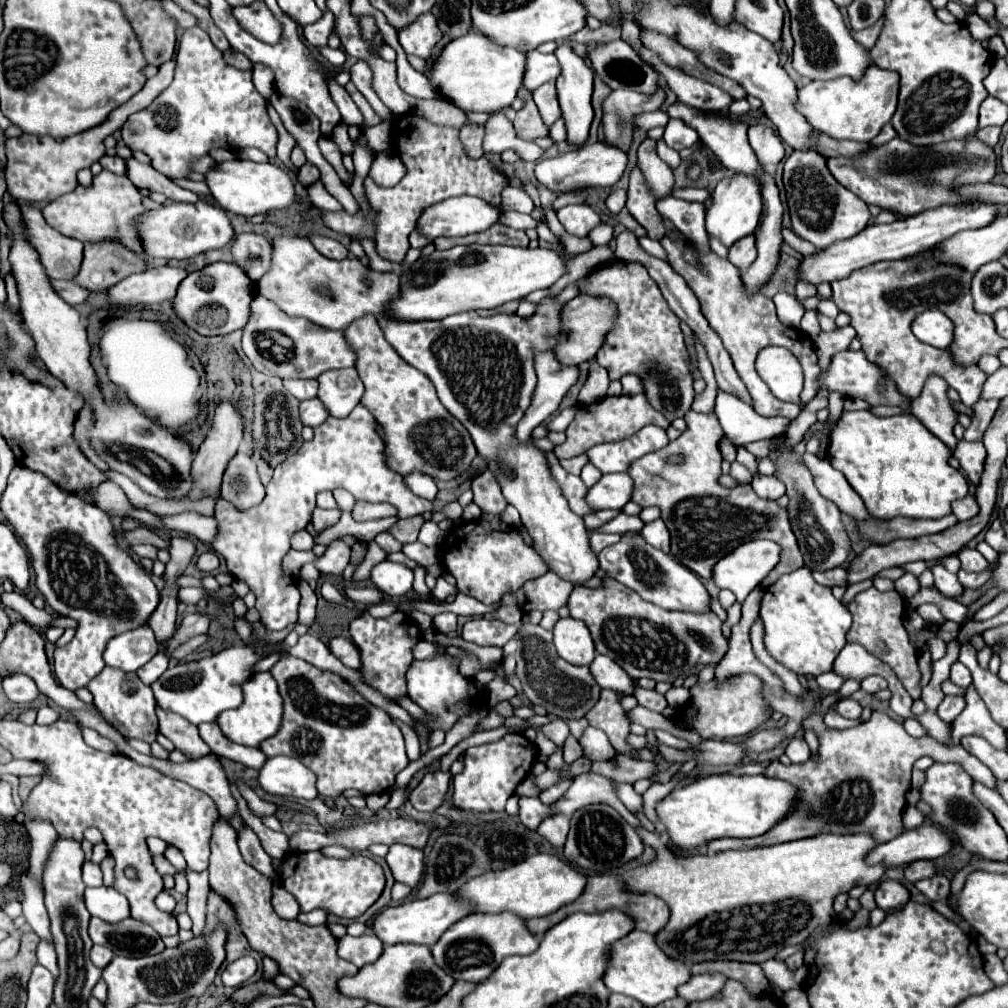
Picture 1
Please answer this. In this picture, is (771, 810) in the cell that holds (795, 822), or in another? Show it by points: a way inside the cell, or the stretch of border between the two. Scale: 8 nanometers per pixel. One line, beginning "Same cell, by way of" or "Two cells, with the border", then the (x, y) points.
Two cells, with the border (760, 836), (767, 832), (767, 830), (770, 830), (777, 822), (786, 818), (787, 814), (790, 814), (798, 796), (797, 792)

